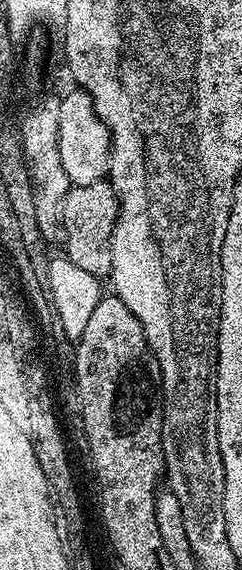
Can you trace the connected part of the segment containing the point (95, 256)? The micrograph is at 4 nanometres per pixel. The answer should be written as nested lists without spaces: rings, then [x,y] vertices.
[[[107,179],[93,181],[93,185],[72,187],[64,199],[61,218],[61,238],[65,258],[73,261],[77,269],[96,277],[110,276],[113,265],[113,229],[119,220],[119,198]]]

